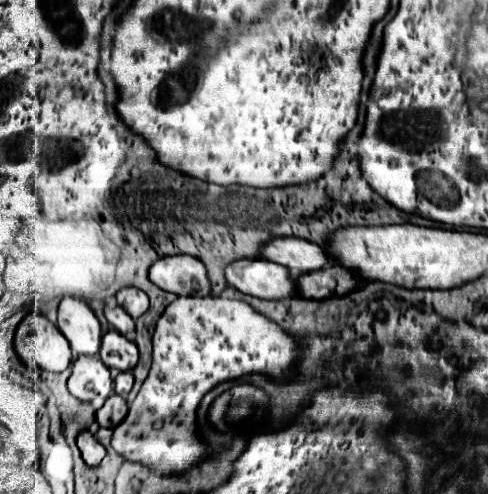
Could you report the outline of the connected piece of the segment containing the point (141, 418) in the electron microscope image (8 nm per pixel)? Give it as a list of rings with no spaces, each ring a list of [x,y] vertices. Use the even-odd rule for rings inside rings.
[[[178,297],[172,305],[168,305],[156,323],[152,357],[150,375],[130,405],[124,421],[116,425],[112,447],[128,461],[140,461],[160,475],[170,475],[186,471],[208,453],[196,431],[196,407],[200,399],[220,381],[240,377],[242,373],[258,371],[266,375],[282,375],[298,357],[298,347],[278,325],[270,323],[244,301],[230,301],[222,297]]]

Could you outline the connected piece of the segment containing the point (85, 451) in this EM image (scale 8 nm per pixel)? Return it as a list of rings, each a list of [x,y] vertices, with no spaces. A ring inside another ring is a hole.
[[[84,427],[84,429],[80,431],[80,435],[78,435],[78,449],[80,449],[80,453],[82,453],[82,459],[84,459],[86,465],[90,465],[90,467],[98,465],[98,463],[104,459],[104,455],[106,455],[104,445],[94,437],[94,433],[92,433],[90,427]]]

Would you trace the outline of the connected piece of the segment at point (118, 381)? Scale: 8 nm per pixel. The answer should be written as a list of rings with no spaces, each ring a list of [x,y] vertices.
[[[130,371],[118,373],[114,379],[114,392],[126,399],[130,393],[130,389],[132,389],[132,385],[134,385],[134,377],[132,377]]]

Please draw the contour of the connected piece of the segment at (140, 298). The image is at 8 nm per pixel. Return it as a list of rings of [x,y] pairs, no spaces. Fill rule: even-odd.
[[[122,287],[116,293],[116,301],[132,319],[138,319],[148,309],[148,295],[136,287]]]

